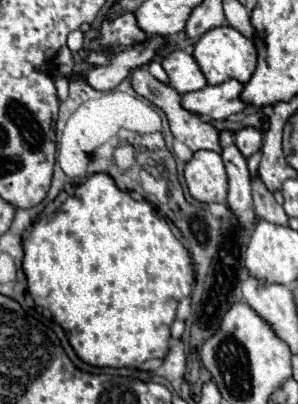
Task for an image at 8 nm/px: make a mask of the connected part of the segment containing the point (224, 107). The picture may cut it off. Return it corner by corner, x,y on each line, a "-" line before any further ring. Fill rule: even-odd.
237,80
223,82
219,86
205,86
203,90
189,92
183,96
183,106
199,116
209,116
213,120
227,120
231,114
245,110
241,100
243,84

